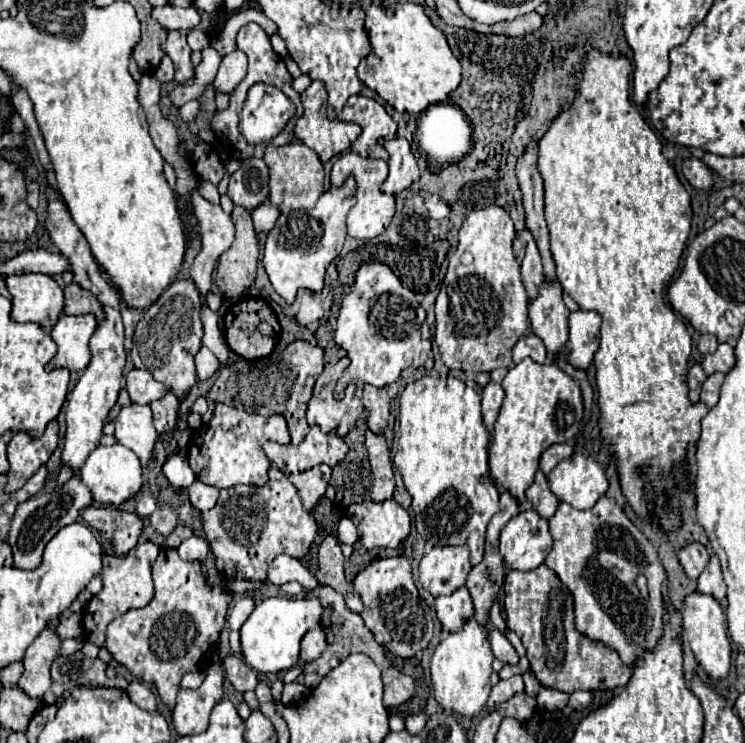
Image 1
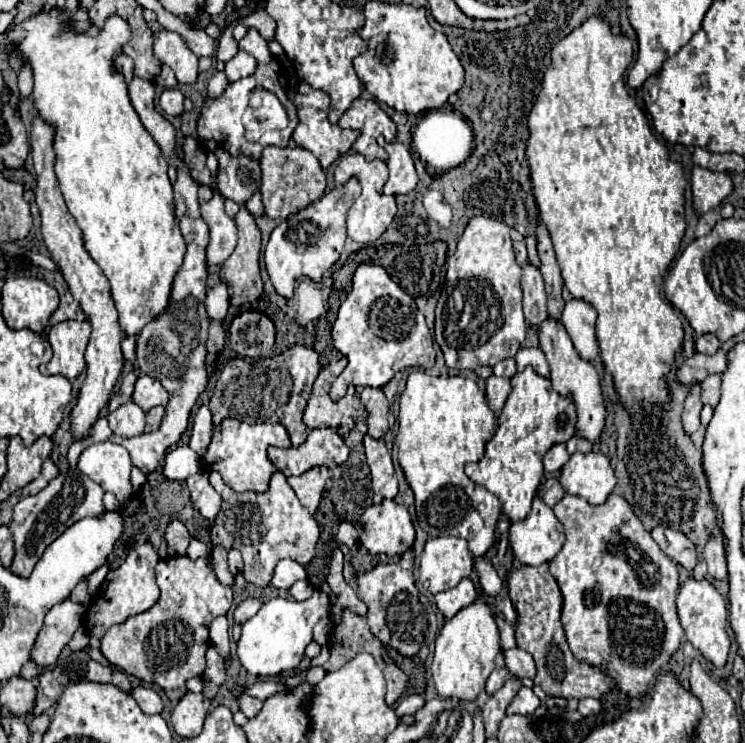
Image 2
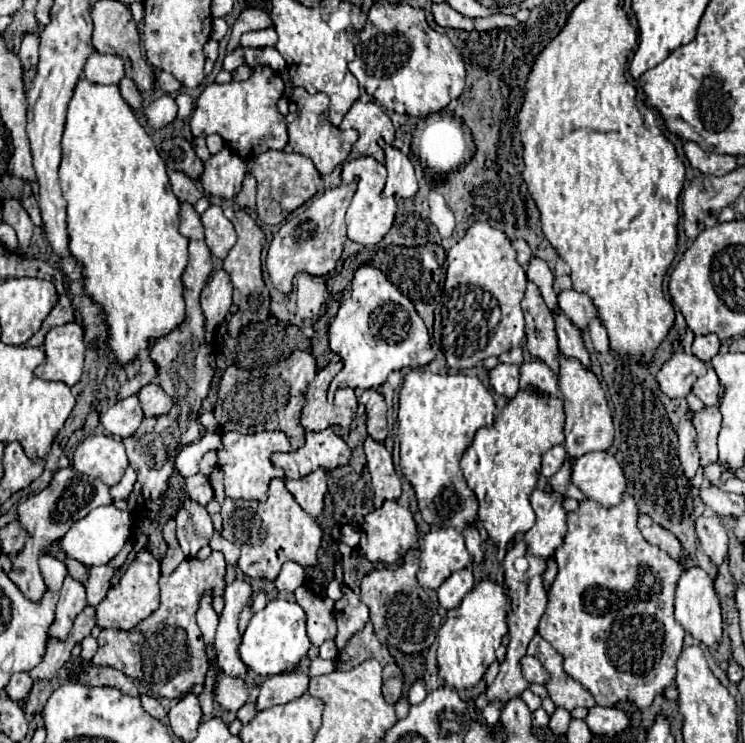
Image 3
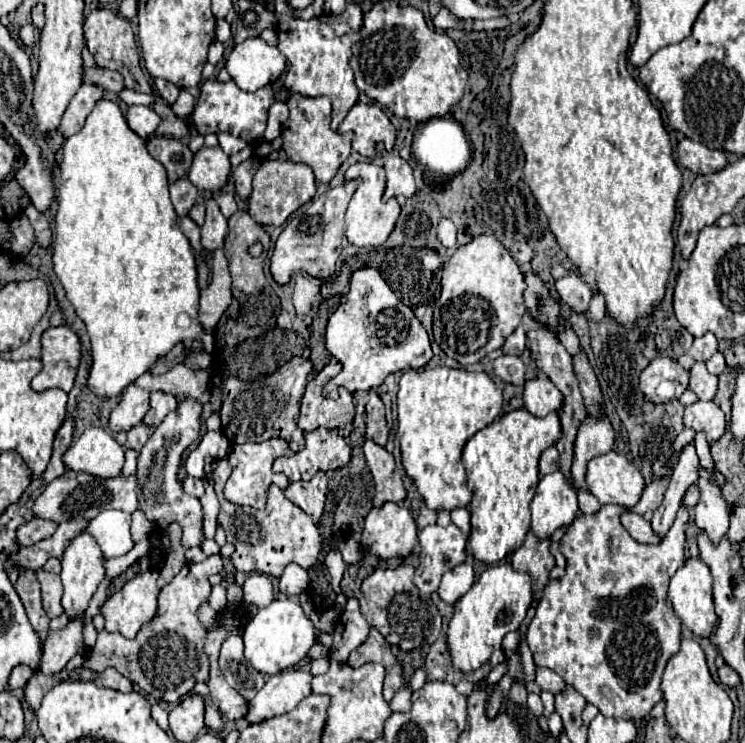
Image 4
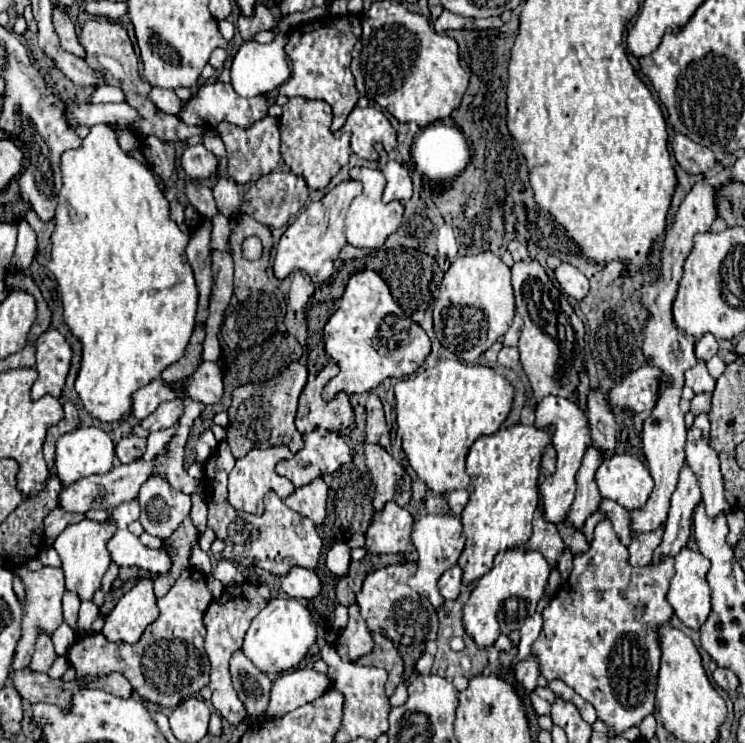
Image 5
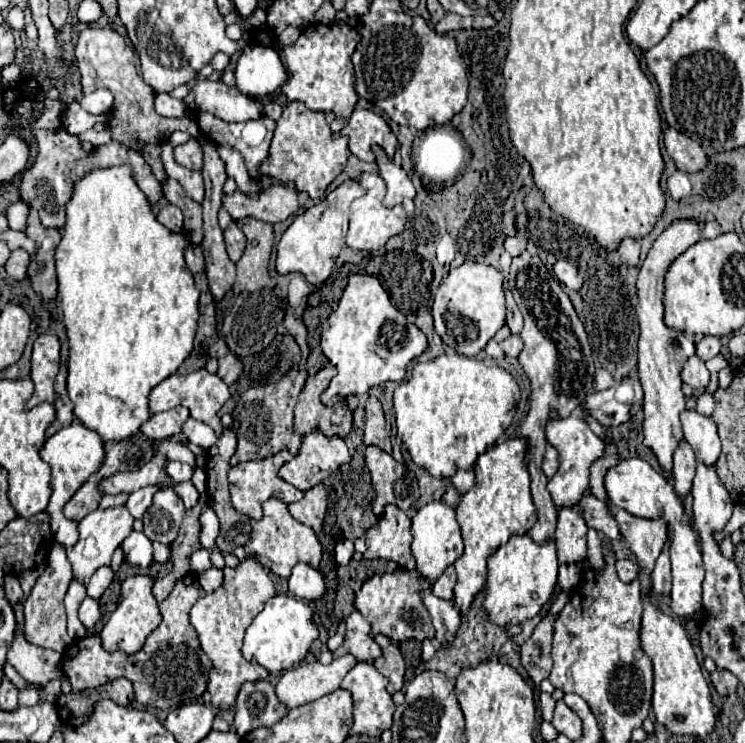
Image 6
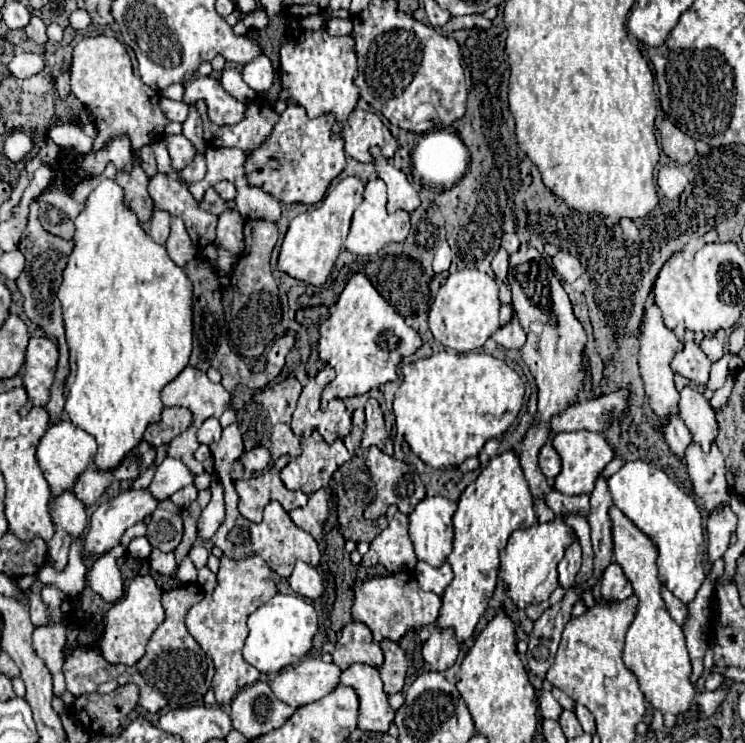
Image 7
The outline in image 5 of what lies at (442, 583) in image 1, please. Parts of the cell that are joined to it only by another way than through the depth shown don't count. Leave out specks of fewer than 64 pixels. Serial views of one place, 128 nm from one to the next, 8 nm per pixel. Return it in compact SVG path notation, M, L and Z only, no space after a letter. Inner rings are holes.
M426 514L420 520L414 522L412 528L412 544L418 550L418 570L414 578L408 582L420 596L428 598L430 604L438 610L444 606L444 598L438 592L438 578L458 562L462 550L464 550L464 534L462 534L462 524L460 518L454 514Z

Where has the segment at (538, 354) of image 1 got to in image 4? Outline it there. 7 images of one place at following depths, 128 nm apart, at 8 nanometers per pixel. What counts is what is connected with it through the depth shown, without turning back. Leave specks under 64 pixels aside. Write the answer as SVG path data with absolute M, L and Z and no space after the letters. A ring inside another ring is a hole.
M540 376L536 380L528 380L524 386L524 406L532 416L544 418L546 414L558 412L560 404L564 404L564 396L560 396L560 390L552 384L552 380Z

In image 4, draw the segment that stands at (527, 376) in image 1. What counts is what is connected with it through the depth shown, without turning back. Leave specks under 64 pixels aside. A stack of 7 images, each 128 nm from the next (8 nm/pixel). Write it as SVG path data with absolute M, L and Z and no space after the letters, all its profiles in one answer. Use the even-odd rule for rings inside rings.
M522 408L522 410L504 414L498 422L492 422L490 426L476 432L468 440L468 444L464 446L464 454L462 454L466 476L474 486L474 496L468 506L470 516L472 516L470 518L472 530L470 530L468 546L466 546L468 556L472 556L478 562L490 564L490 562L504 560L508 556L508 552L520 548L520 544L526 538L526 532L530 530L530 504L532 504L532 498L536 494L536 486L540 480L538 478L538 458L546 448L556 444L558 438L560 438L558 414L548 414L544 418L536 418L528 410Z

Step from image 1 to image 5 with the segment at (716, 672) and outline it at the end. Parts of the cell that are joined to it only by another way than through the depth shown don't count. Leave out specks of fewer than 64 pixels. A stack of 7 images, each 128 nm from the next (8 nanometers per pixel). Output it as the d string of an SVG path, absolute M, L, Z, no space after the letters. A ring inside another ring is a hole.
M686 546L674 560L676 574L668 590L668 602L688 628L698 630L710 612L710 588L706 582L710 562Z

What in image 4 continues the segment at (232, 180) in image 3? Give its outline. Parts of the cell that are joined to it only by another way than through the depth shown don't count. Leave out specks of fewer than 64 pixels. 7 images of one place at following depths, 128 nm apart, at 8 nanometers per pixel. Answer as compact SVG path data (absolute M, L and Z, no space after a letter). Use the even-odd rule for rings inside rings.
M220 146L200 148L194 154L192 166L188 170L188 180L198 190L220 190L230 174L230 160Z

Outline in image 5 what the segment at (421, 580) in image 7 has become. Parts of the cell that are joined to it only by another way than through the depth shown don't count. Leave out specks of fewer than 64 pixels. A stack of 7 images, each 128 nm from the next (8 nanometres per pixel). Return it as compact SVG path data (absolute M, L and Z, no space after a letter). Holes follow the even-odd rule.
M452 566L440 576L438 588L440 588L440 594L446 600L456 600L458 594L460 594L460 588L462 588L462 570L460 570L460 566Z

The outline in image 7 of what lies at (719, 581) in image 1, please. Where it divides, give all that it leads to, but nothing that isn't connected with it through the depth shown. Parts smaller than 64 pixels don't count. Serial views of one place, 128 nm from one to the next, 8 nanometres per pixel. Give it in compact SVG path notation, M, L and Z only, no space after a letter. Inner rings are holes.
M692 382L680 390L678 416L692 432L692 440L696 440L702 446L702 450L708 452L710 444L716 440L718 424L710 402L704 398L702 392L696 390L696 384Z

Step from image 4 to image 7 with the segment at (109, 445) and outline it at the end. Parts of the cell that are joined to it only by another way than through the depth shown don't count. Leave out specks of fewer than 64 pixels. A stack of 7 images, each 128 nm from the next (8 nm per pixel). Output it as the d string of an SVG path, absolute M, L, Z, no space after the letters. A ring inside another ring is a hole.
M66 418L48 426L48 430L40 438L40 444L38 444L38 450L36 450L38 464L40 464L40 468L42 468L48 484L52 488L52 494L58 494L60 490L72 488L76 476L80 472L84 472L92 464L94 454L96 454L96 440L90 434L86 434L84 430L76 428ZM80 540L72 542L70 546L70 560L64 570L40 570L38 580L44 584L52 584L54 588L60 588L66 596L74 598L78 596L84 586L86 586L86 566L82 564L82 554L80 554Z

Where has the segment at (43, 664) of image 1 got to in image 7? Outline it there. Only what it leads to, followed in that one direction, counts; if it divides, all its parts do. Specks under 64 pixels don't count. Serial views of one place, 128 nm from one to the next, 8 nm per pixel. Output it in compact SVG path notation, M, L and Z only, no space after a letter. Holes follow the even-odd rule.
M146 488L124 490L124 492L120 492L120 496L108 500L104 504L100 504L96 508L96 512L92 514L92 518L90 518L90 528L88 528L86 546L84 546L86 554L96 560L102 554L106 554L108 550L112 550L120 542L120 538L126 532L126 528L130 528L132 524L136 524L136 522L144 520L146 516L150 516L156 510L156 504L160 504L160 500L156 500Z

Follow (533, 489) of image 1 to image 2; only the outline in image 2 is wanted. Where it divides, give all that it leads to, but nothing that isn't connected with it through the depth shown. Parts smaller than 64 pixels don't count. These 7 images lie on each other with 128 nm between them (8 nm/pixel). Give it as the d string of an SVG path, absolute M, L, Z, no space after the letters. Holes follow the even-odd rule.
M556 476L548 478L546 484L544 484L544 488L540 490L540 498L542 498L548 506L554 506L554 504L560 502L564 496L566 496L566 492L564 492L564 488L562 488L562 484L560 484L560 480L558 480Z

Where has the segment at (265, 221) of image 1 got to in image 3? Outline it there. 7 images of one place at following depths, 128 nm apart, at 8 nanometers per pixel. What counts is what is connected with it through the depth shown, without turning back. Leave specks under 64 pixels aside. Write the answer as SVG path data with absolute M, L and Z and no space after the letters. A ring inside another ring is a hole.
M248 172L248 176L244 178L244 184L236 196L236 204L240 208L254 208L254 200L256 200L256 178L252 176L252 172Z

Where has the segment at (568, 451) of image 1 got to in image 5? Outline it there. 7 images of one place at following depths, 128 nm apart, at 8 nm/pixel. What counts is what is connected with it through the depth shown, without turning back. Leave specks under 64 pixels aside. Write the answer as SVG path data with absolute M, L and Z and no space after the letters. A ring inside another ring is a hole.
M552 444L546 446L544 454L542 454L542 464L540 464L540 472L544 476L552 476L552 472L556 470L556 450Z

